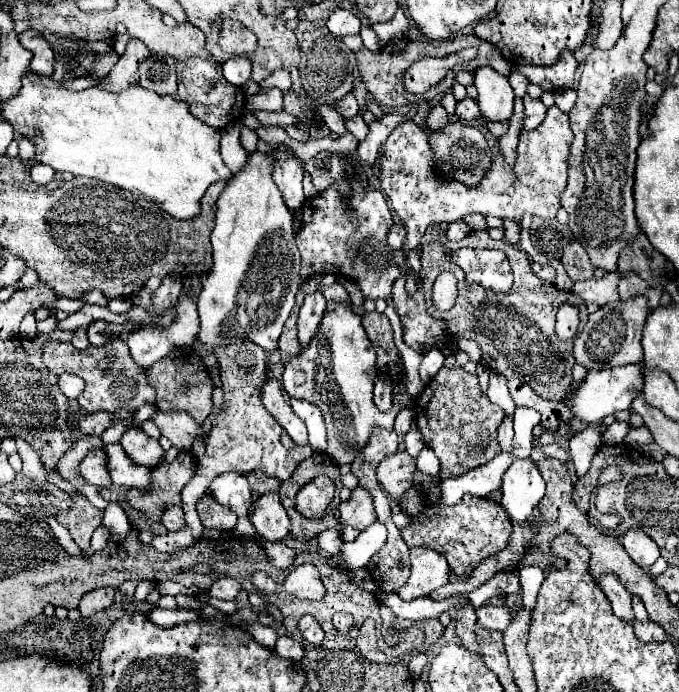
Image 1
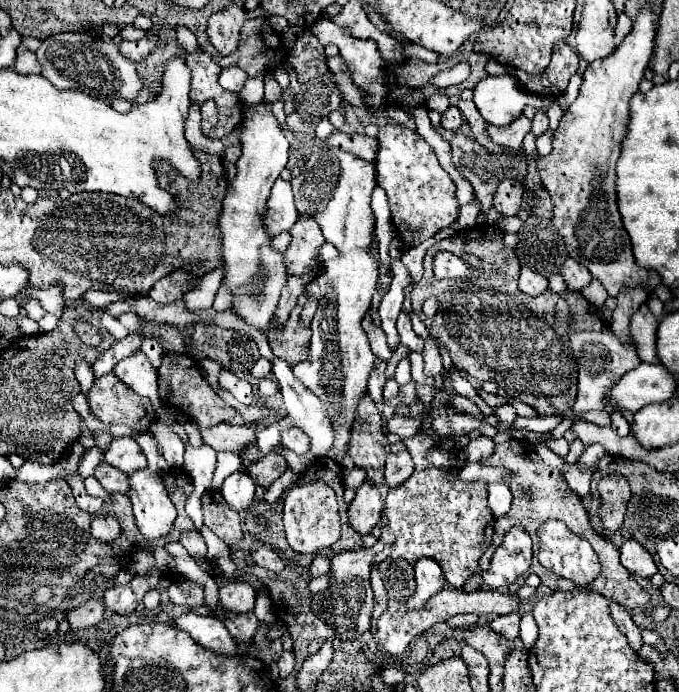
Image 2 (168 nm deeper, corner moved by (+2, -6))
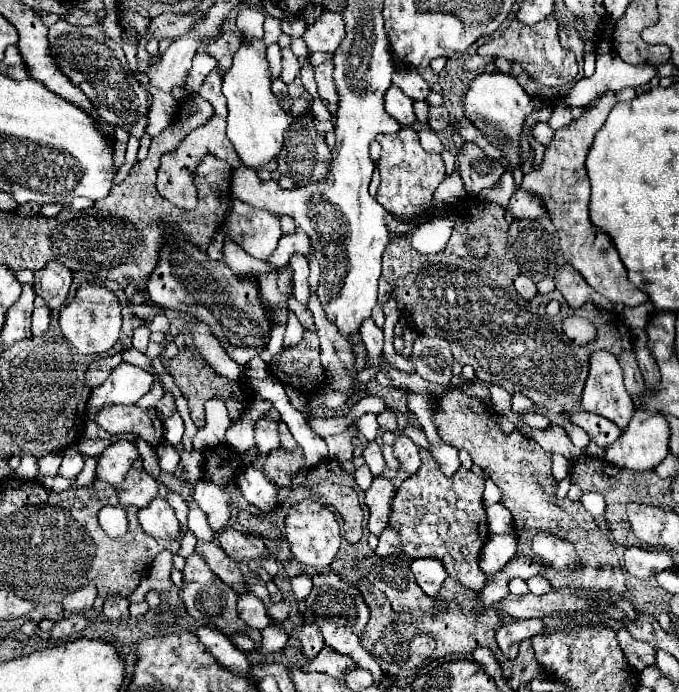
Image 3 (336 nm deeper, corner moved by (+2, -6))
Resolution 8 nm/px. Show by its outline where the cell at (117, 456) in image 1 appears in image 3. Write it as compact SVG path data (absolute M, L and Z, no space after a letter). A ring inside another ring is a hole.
M156 496L146 508L138 510L138 522L142 530L154 538L170 540L176 538L180 532L176 514L162 496Z

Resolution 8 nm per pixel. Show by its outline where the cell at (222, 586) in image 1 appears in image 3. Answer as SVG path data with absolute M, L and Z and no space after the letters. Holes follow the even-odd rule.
M244 592L238 596L238 614L250 628L264 630L270 624L270 618L266 614L262 600L252 592Z

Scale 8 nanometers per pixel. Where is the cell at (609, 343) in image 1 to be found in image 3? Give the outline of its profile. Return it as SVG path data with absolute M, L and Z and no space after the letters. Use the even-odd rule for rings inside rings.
M608 350L590 352L590 370L588 370L580 410L610 418L620 428L624 428L630 422L630 418L634 414L634 404L630 400L630 394L624 388L624 372L622 372L622 368L620 368L620 364L618 364L618 360L614 358L612 352L608 352Z

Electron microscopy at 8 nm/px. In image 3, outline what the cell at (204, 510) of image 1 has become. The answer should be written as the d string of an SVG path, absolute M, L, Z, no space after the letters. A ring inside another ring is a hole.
M232 528L218 532L218 544L232 560L254 560L264 554L264 542L260 538Z

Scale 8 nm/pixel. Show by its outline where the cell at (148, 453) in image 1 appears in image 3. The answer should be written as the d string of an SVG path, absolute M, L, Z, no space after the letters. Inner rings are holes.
M130 440L112 442L98 460L98 478L116 486L138 460L138 450Z

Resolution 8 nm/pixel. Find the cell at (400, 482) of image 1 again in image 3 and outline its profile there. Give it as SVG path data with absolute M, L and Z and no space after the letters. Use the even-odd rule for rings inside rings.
M400 436L394 442L394 458L398 460L400 470L404 470L406 474L414 474L420 468L418 446L410 438L406 438L406 436Z

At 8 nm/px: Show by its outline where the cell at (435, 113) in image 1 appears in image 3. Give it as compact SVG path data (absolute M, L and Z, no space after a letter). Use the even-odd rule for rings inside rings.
M390 86L386 92L386 112L394 116L402 126L414 126L416 114L414 114L414 100L408 98L398 86Z

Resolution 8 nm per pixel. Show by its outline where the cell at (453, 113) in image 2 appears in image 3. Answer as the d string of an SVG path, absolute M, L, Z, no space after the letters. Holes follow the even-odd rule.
M438 106L438 108L430 108L428 110L428 122L430 122L430 128L434 132L440 132L440 130L448 130L452 126L450 122L450 114L448 114L448 108L446 106Z

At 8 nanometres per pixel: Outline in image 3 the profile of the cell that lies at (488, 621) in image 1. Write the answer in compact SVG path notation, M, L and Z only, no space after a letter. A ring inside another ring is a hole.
M510 620L498 628L496 640L506 658L516 658L518 644L538 632L544 632L542 620Z

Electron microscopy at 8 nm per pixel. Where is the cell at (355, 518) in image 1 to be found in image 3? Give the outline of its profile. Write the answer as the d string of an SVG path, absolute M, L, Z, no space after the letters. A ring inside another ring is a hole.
M378 476L372 480L372 486L364 492L364 502L370 510L368 518L368 530L374 536L380 536L382 530L388 526L388 514L390 514L390 498L394 498L392 482L384 476Z

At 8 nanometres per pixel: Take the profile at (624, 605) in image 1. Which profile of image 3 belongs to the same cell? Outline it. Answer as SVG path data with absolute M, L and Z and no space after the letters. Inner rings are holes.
M620 628L616 638L618 638L618 642L626 654L626 660L630 660L630 666L634 666L634 670L640 672L644 666L654 664L654 654L656 654L654 646L650 646L648 642L634 640L626 628Z

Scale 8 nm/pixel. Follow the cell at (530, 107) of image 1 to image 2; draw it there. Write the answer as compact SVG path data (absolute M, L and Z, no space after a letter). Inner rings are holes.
M520 116L520 118L516 118L514 122L510 122L506 126L488 124L486 132L488 132L490 140L496 142L498 146L518 150L518 148L522 148L522 140L530 132L530 126L532 126L532 122L526 116Z

